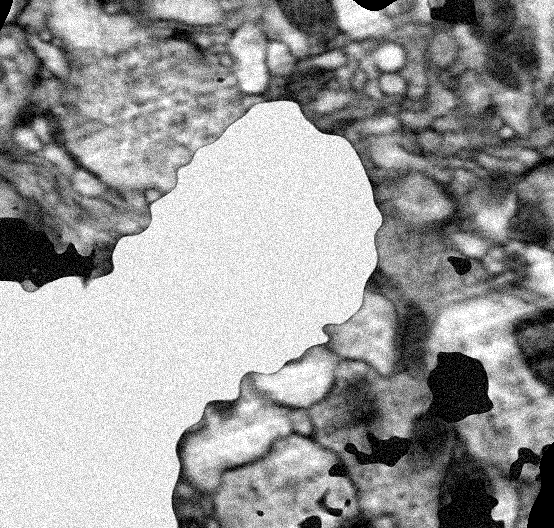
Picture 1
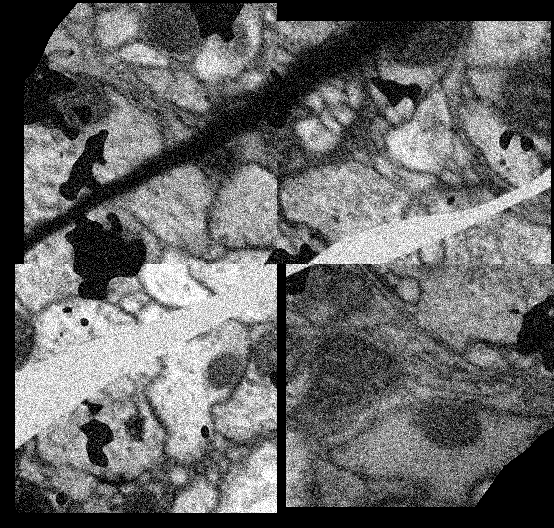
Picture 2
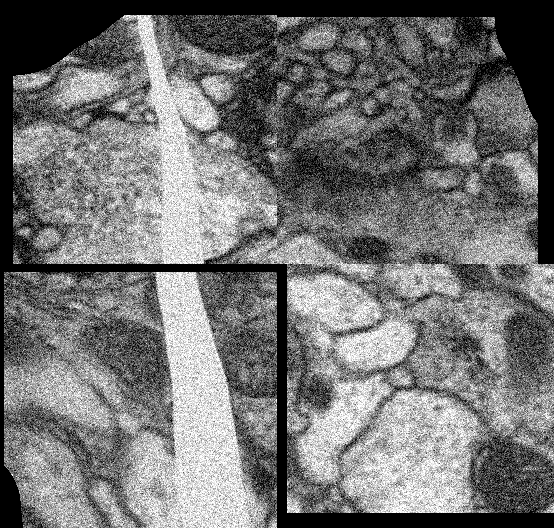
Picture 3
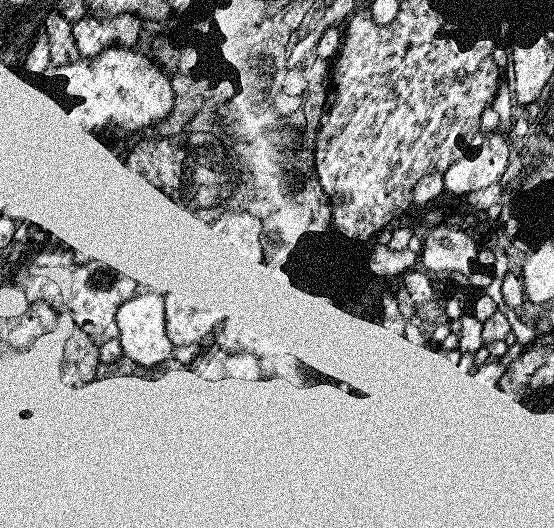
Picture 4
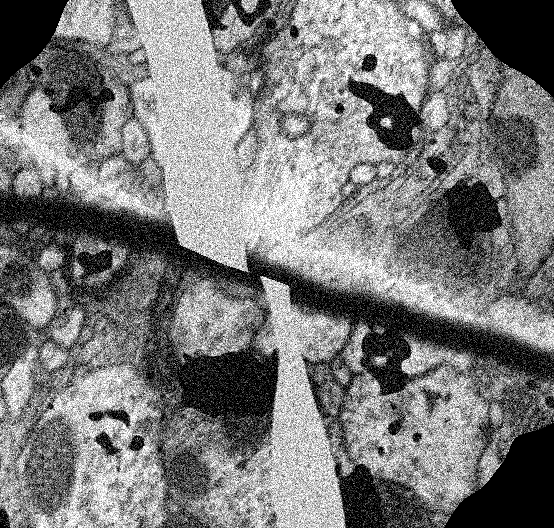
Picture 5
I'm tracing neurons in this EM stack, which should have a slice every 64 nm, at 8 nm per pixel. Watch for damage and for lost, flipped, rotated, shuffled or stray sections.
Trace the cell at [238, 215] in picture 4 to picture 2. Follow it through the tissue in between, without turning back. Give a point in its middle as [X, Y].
[243, 267]

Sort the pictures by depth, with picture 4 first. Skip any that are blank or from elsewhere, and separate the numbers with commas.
4, 3, 1, 5, 2

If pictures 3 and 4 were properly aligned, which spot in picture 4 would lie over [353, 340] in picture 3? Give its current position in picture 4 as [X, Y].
[156, 314]

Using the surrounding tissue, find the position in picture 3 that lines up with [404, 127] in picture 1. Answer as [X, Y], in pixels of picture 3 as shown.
[361, 94]

